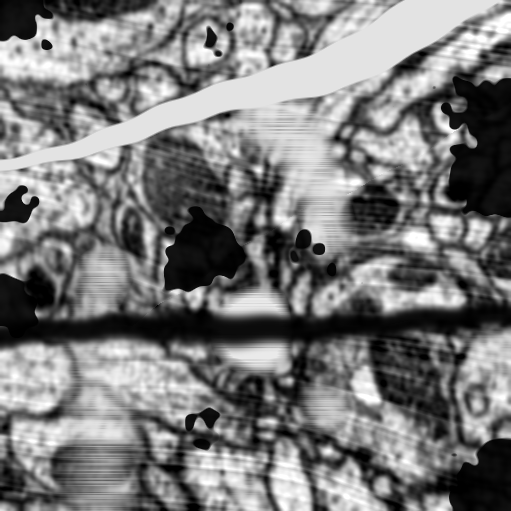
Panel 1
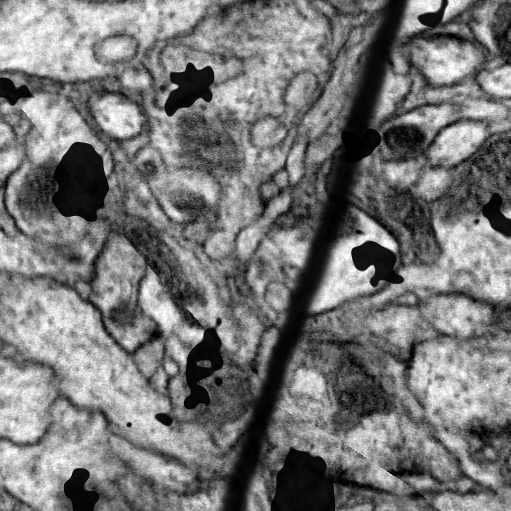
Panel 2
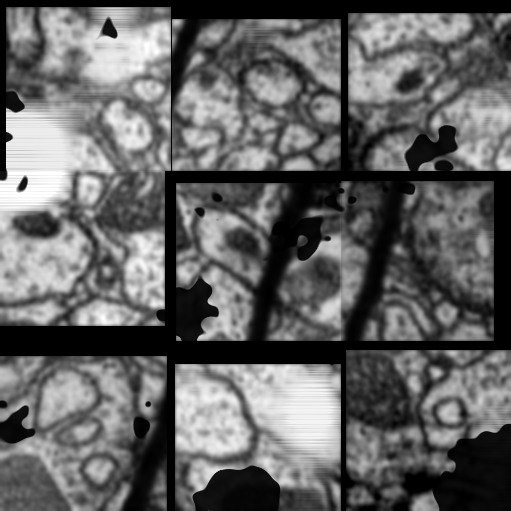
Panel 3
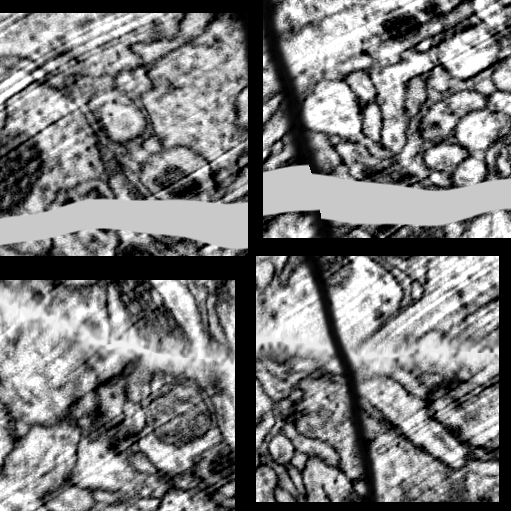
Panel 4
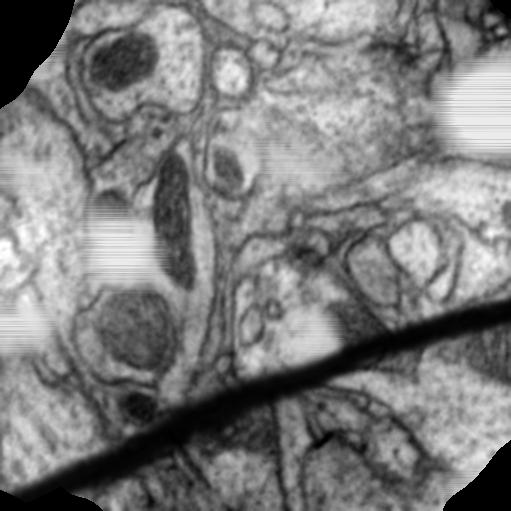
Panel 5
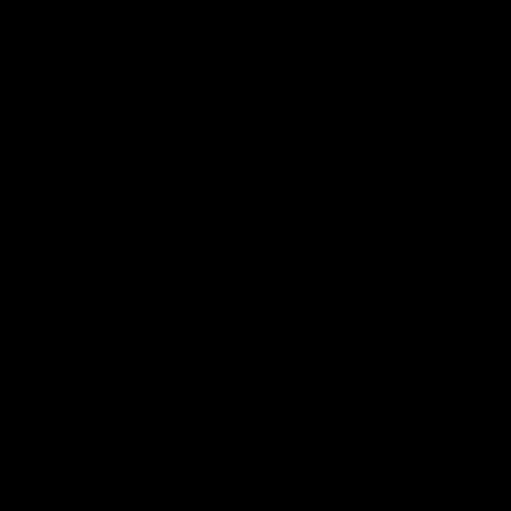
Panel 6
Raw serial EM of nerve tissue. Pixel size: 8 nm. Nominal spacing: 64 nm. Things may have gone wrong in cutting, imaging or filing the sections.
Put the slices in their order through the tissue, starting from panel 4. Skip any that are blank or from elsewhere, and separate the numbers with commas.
4, 5, 2, 1, 3

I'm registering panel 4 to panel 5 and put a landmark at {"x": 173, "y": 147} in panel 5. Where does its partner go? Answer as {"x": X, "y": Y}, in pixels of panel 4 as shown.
{"x": 119, "y": 239}

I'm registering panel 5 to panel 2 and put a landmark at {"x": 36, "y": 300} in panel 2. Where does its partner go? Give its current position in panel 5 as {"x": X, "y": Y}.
{"x": 49, "y": 143}

